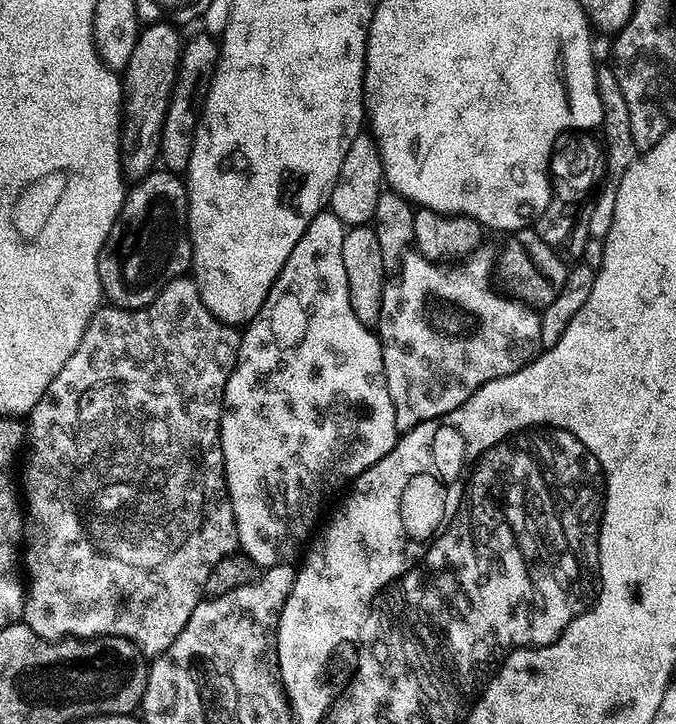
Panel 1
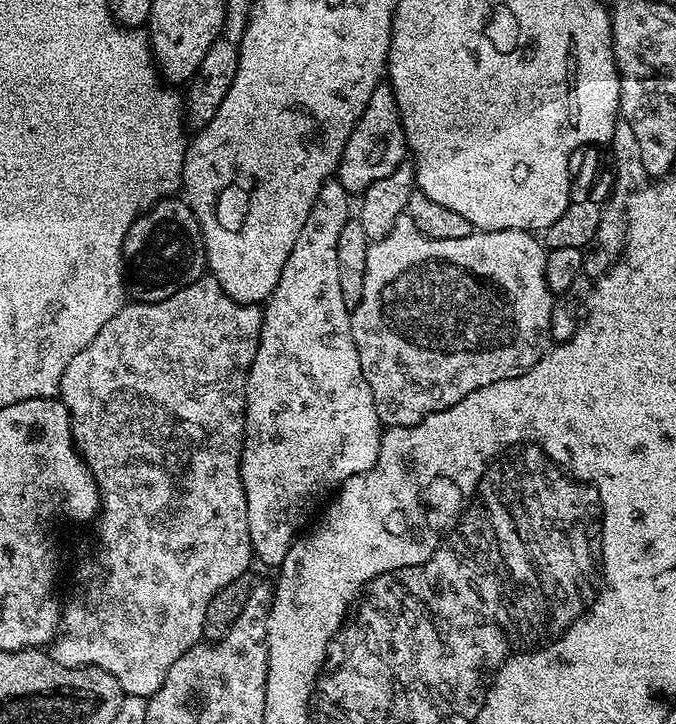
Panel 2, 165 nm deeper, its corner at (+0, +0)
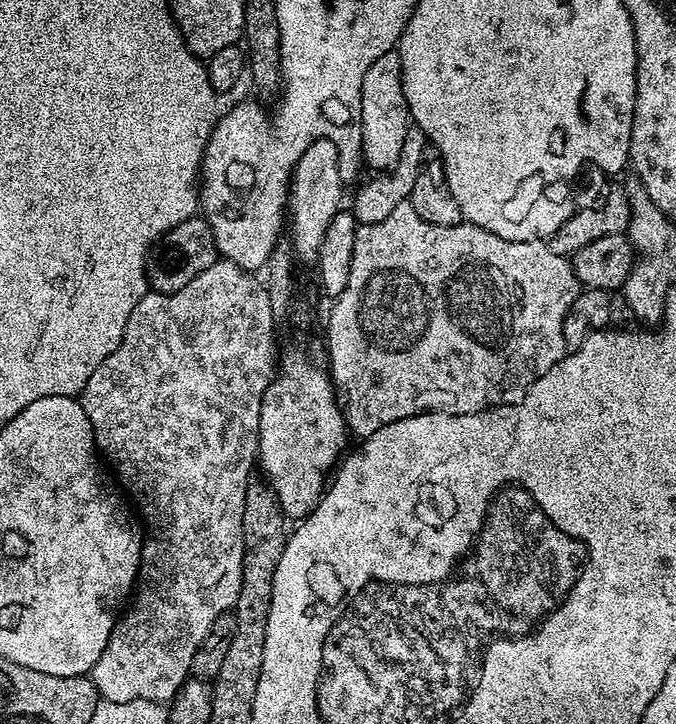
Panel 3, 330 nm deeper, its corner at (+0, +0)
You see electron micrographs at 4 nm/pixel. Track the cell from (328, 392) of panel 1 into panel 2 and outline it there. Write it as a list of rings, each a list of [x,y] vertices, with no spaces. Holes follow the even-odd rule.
[[[328,179],[322,186],[322,190],[318,190],[318,198],[314,198],[314,206],[310,206],[310,214],[306,214],[306,226],[302,226],[302,231],[298,233],[298,242],[294,242],[294,250],[290,250],[286,258],[286,266],[282,266],[282,278],[278,278],[278,286],[272,291],[272,295],[268,297],[262,308],[264,321],[260,331],[258,350],[254,354],[254,362],[248,371],[248,385],[244,387],[244,447],[240,450],[240,473],[246,494],[250,542],[255,559],[259,563],[261,560],[262,563],[273,564],[273,566],[283,564],[286,554],[301,535],[300,527],[307,522],[308,515],[320,503],[323,505],[351,476],[358,476],[374,467],[378,458],[382,425],[376,413],[376,399],[372,393],[372,387],[368,385],[362,374],[362,362],[352,337],[350,309],[342,298],[342,286],[338,282],[338,238],[342,234],[342,226],[346,226],[346,222],[350,219],[348,200],[350,200],[350,194],[340,184],[339,179]]]

